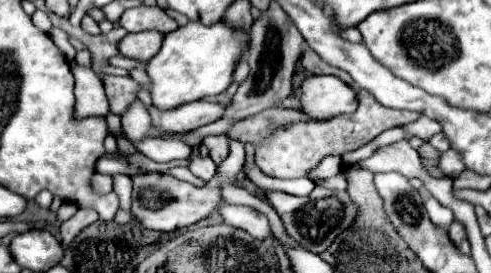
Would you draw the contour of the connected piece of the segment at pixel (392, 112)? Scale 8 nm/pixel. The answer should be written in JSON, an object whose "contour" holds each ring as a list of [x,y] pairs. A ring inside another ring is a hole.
{"contour":[[[357,90],[357,98],[359,98],[359,108],[353,114],[341,114],[327,122],[301,122],[281,128],[279,132],[273,132],[267,140],[263,140],[263,144],[257,144],[255,150],[257,166],[273,178],[303,178],[311,168],[319,164],[321,158],[357,150],[359,146],[371,142],[381,132],[393,126],[415,122],[421,116],[421,112],[387,108],[379,104],[367,90]]]}

